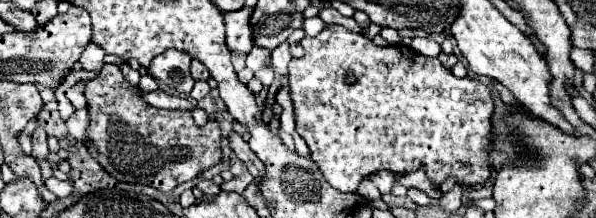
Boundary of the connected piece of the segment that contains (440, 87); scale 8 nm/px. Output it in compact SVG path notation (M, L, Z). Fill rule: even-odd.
M332 25L326 27L318 37L304 37L302 39L302 47L306 51L306 55L302 59L292 59L288 65L288 77L290 77L290 97L294 101L294 115L296 115L296 131L304 137L312 159L320 165L322 175L326 177L326 181L336 187L338 191L344 193L352 193L358 189L358 183L372 175L378 173L382 169L404 175L410 171L418 171L420 167L424 167L426 175L440 185L446 177L456 177L458 183L486 183L490 173L492 173L492 159L490 159L490 143L492 143L492 113L494 113L494 97L490 93L490 89L480 83L478 79L472 77L454 77L438 59L430 59L430 57L416 57L416 53L412 53L408 47L378 47L374 45L368 37L364 37L362 33L352 33L340 25ZM346 73L352 73L356 77L354 85L346 83Z

